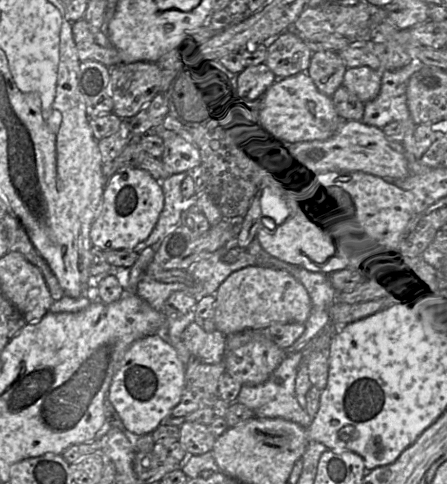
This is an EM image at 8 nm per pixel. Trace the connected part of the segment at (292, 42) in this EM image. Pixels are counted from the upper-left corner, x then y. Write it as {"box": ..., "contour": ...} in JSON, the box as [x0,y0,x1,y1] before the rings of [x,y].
{"box":[264,30,313,79],"contour":[[[286,30],[267,44],[264,64],[276,79],[284,79],[306,72],[313,52],[294,31]]]}

